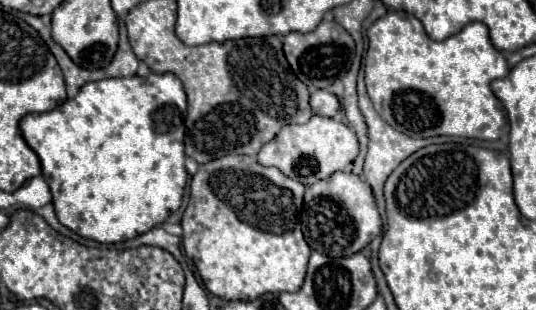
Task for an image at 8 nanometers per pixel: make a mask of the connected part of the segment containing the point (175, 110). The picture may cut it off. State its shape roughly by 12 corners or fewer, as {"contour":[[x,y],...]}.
{"contour":[[170,72],[20,120],[60,224],[118,244],[180,208]]}

